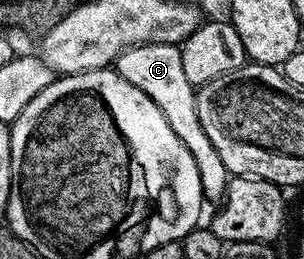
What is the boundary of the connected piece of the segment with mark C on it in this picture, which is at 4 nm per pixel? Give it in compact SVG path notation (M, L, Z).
M140 44L136 48L128 48L114 61L114 71L126 82L138 86L158 110L166 118L170 130L190 150L190 158L194 158L194 166L198 166L200 175L200 190L204 194L205 201L219 202L224 198L224 191L228 189L230 173L228 168L218 158L218 150L206 138L206 130L202 130L202 122L198 122L196 110L196 88L186 78L184 67L182 67L182 54L179 47L174 44Z

